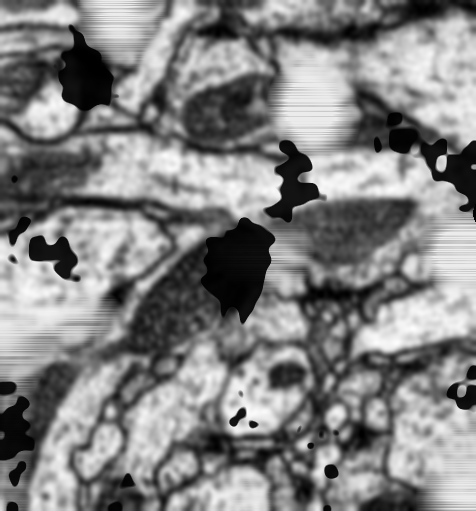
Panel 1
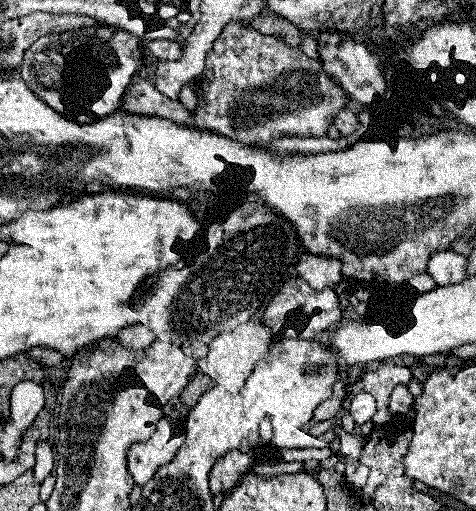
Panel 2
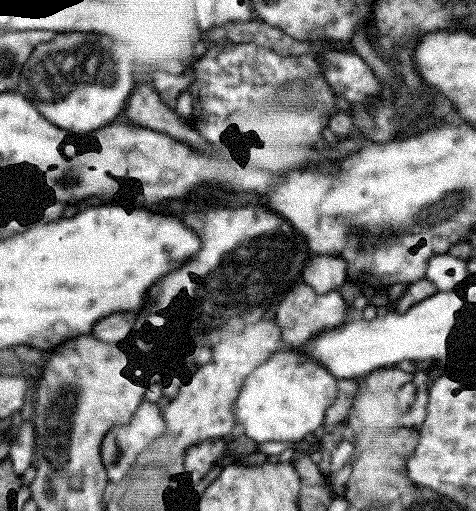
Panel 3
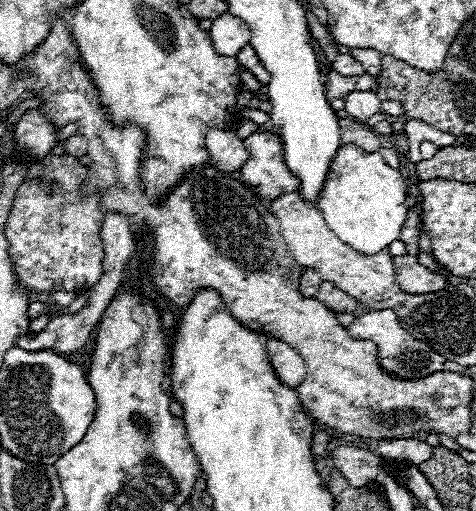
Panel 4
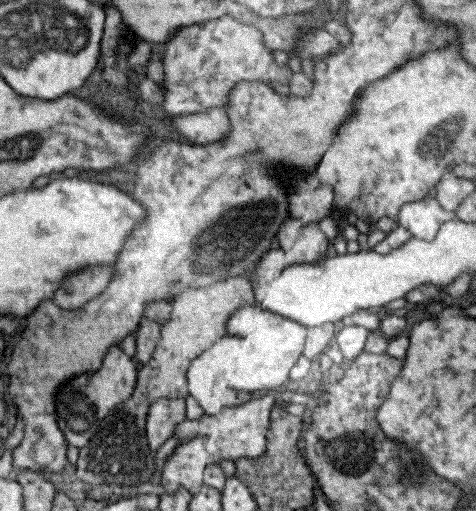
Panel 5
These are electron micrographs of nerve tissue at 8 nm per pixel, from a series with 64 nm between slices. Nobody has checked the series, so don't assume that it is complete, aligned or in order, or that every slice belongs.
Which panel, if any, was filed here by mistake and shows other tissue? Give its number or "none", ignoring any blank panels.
none

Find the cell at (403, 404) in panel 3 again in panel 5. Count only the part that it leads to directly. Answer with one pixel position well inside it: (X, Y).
(394, 324)

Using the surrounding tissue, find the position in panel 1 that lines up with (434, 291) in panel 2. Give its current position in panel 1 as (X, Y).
(403, 294)

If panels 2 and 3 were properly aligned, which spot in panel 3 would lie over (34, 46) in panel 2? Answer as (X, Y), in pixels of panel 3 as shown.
(29, 62)

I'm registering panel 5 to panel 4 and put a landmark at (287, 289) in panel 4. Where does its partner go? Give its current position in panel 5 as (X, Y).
(155, 297)

